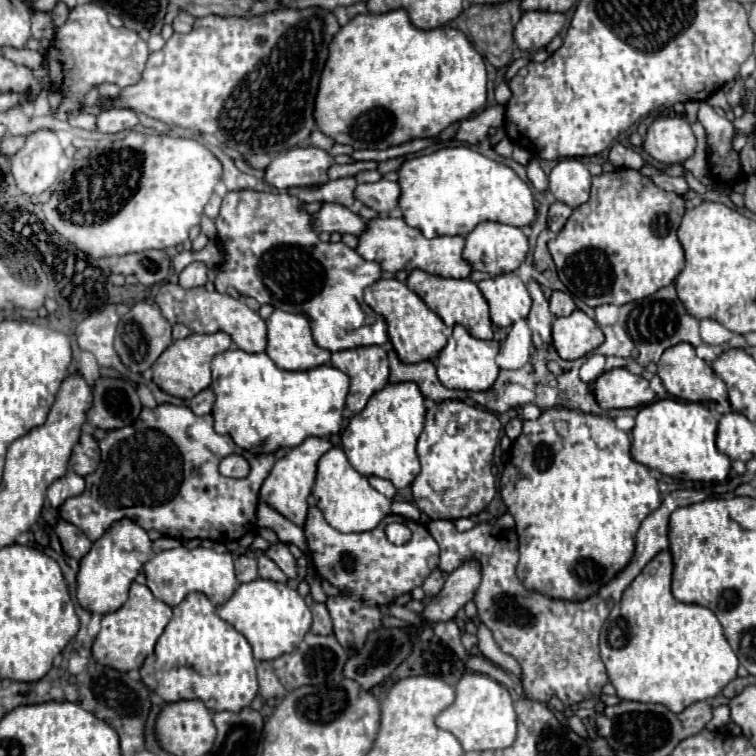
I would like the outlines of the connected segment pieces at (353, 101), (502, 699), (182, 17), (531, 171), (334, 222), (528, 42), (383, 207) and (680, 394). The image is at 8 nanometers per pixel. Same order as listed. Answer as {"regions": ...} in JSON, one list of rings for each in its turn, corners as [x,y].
{"regions":[[[[392,10],[392,12],[376,14],[376,16],[374,14],[358,14],[346,26],[340,28],[336,38],[332,38],[332,46],[328,46],[328,62],[324,64],[324,74],[320,76],[320,90],[316,94],[314,118],[316,118],[318,130],[324,132],[326,136],[330,136],[338,144],[352,146],[354,150],[362,150],[362,148],[386,150],[390,146],[398,146],[398,144],[410,142],[414,138],[438,136],[450,124],[460,122],[460,120],[472,116],[474,112],[482,110],[484,104],[486,104],[486,66],[484,66],[484,58],[474,50],[474,46],[468,42],[468,38],[460,30],[450,28],[450,26],[434,28],[434,30],[418,30],[412,26],[412,22],[404,10]]],[[[468,672],[456,684],[456,700],[436,718],[436,726],[454,734],[466,752],[508,748],[516,738],[516,712],[506,686],[486,674]]],[[[178,12],[178,16],[172,22],[172,28],[174,32],[190,32],[192,24],[194,24],[194,18],[188,12]]],[[[530,158],[530,162],[528,162],[526,168],[528,168],[528,180],[532,182],[532,186],[534,186],[538,192],[546,192],[546,190],[548,190],[548,178],[546,178],[546,174],[542,172],[538,160],[536,160],[536,158]]],[[[324,204],[318,212],[312,214],[312,228],[320,232],[338,232],[338,234],[354,234],[360,236],[366,228],[364,220],[352,210],[340,204]]],[[[524,12],[514,28],[514,42],[520,50],[536,52],[546,48],[562,26],[564,26],[564,14]]],[[[392,172],[384,175],[380,182],[374,184],[358,184],[354,194],[364,206],[376,210],[380,216],[386,216],[398,208],[398,200],[402,194],[398,186],[398,174]]],[[[686,342],[668,348],[658,362],[658,372],[656,374],[660,376],[664,388],[678,400],[686,400],[686,402],[710,402],[712,400],[712,402],[718,402],[718,404],[726,404],[728,394],[726,394],[724,380],[714,374],[709,362],[702,360],[696,354],[697,349],[695,347],[694,352],[694,346],[690,346]]]]}

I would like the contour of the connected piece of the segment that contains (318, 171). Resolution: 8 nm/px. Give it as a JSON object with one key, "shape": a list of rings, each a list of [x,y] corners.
{"shape":[[[320,148],[284,150],[284,154],[278,154],[264,170],[264,182],[278,190],[318,184],[330,164],[332,156]]]}

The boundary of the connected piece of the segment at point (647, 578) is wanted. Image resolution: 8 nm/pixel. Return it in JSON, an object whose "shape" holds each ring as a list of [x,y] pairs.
{"shape":[[[660,552],[652,558],[634,582],[624,590],[622,600],[616,604],[600,634],[600,656],[606,666],[608,678],[622,700],[656,702],[664,704],[672,712],[686,710],[694,702],[710,700],[722,692],[722,688],[736,678],[738,658],[724,638],[724,630],[712,610],[704,606],[684,604],[674,600],[670,592],[672,558],[670,552]]]}

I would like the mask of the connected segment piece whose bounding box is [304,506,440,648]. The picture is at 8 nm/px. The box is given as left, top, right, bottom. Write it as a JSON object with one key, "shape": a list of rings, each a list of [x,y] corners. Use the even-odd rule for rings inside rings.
{"shape":[[[314,506],[308,510],[304,534],[318,574],[342,590],[342,596],[330,596],[326,600],[326,608],[334,620],[334,636],[346,648],[360,648],[366,642],[366,634],[380,626],[382,614],[376,608],[378,604],[390,604],[396,596],[402,596],[420,586],[424,578],[434,568],[438,568],[440,560],[440,546],[426,526],[398,514],[388,514],[374,530],[344,534],[332,528],[324,520],[322,512]],[[390,522],[402,522],[410,526],[412,540],[402,546],[388,542],[384,530]]]}

